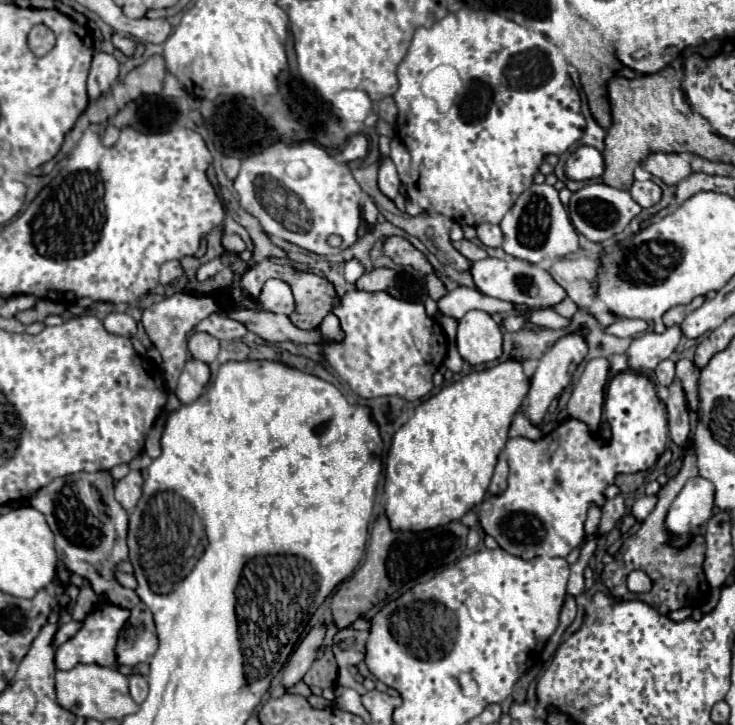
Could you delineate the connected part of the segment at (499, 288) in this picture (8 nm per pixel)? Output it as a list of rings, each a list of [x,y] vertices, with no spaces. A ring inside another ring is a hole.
[[[482,259],[472,263],[472,279],[476,283],[476,287],[488,295],[488,297],[496,297],[502,301],[508,301],[512,305],[526,305],[530,307],[530,311],[544,311],[544,309],[552,309],[554,305],[558,305],[562,299],[566,299],[566,291],[552,279],[552,275],[538,267],[532,265],[528,261],[520,261],[520,259]]]

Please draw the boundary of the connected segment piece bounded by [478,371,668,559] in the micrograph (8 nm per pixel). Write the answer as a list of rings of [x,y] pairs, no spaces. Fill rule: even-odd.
[[[632,371],[614,375],[608,383],[604,413],[608,413],[606,421],[612,431],[608,443],[600,441],[576,419],[566,419],[558,429],[555,429],[558,426],[555,421],[542,425],[546,437],[538,441],[524,437],[506,441],[504,455],[510,463],[508,489],[488,497],[478,513],[482,529],[492,535],[504,551],[522,559],[538,555],[566,557],[582,545],[586,535],[586,511],[592,503],[602,507],[606,501],[604,489],[614,483],[614,477],[618,473],[648,471],[666,451],[666,405],[660,401],[650,377]]]

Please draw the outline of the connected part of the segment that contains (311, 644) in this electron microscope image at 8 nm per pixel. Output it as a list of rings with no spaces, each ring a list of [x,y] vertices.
[[[318,625],[314,629],[310,629],[310,633],[302,639],[302,643],[298,645],[298,649],[292,653],[292,657],[288,659],[288,667],[284,667],[284,675],[282,675],[282,685],[286,689],[294,687],[304,673],[310,669],[310,665],[314,663],[320,647],[324,641],[324,627]]]

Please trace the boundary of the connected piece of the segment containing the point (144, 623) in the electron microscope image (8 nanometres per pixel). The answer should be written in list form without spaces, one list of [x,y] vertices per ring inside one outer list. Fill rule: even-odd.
[[[144,603],[132,607],[132,615],[120,631],[116,645],[116,665],[138,665],[158,649],[158,635],[150,609]]]

